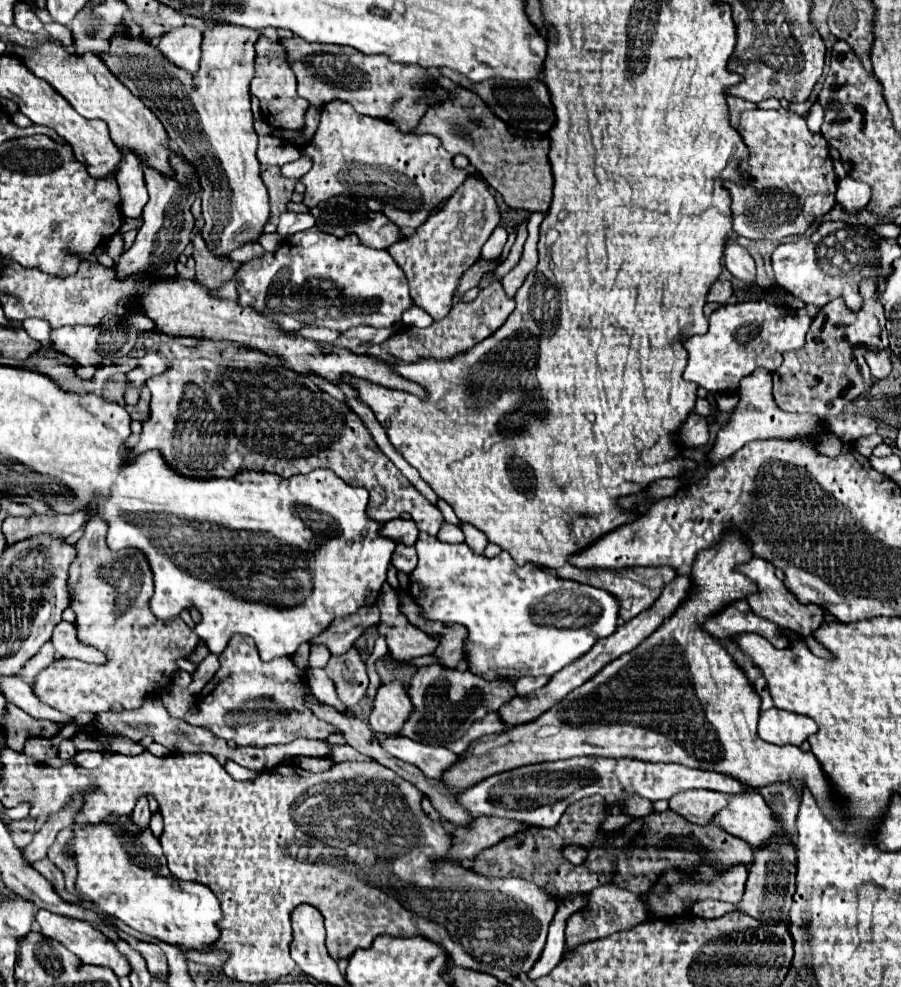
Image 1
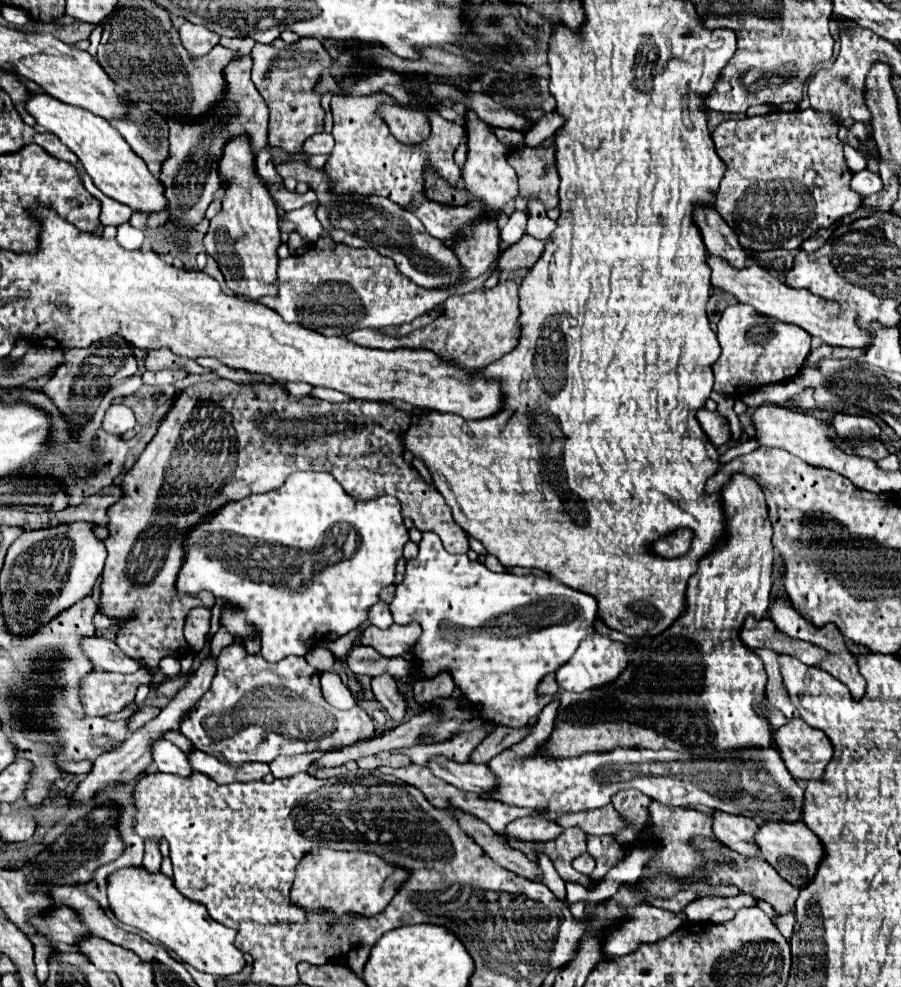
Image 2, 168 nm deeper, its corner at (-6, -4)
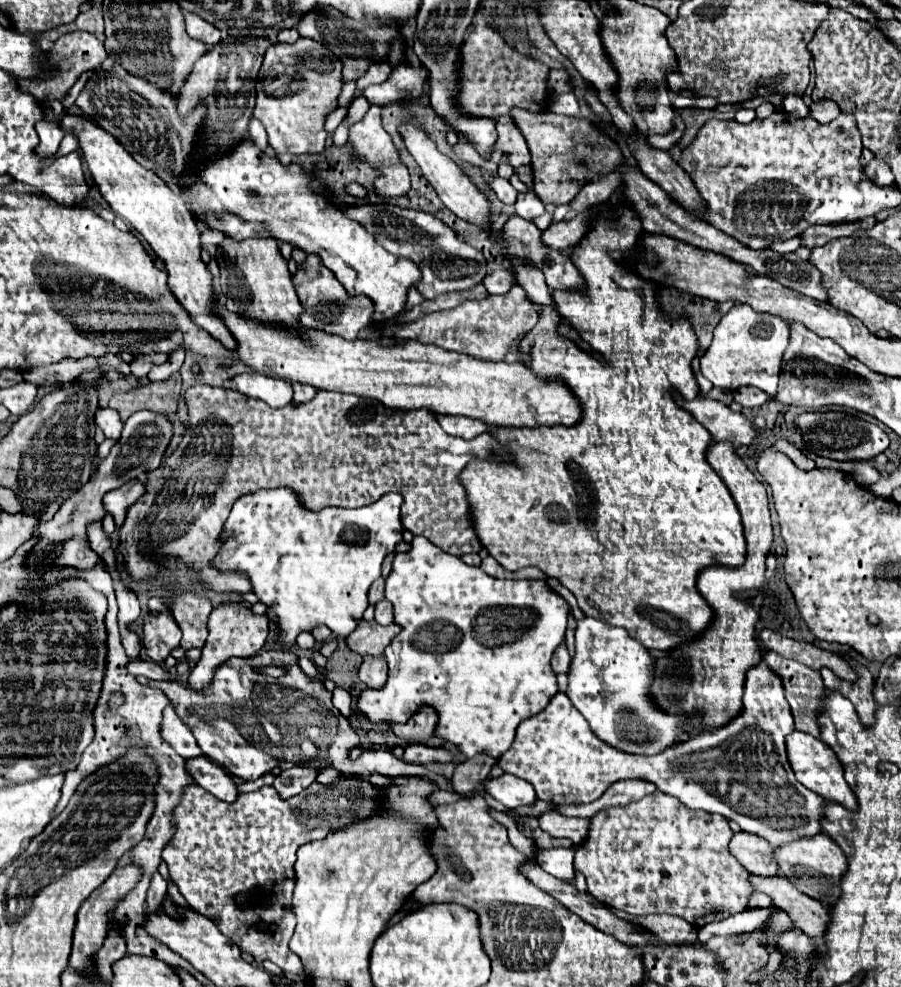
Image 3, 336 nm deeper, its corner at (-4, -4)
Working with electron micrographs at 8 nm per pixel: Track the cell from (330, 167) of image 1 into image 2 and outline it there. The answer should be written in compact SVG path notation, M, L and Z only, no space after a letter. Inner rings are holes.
M386 93L368 95L368 97L344 97L344 99L342 95L332 97L332 115L334 115L332 135L336 139L336 147L332 149L330 159L326 163L330 181L334 183L332 193L336 197L350 195L350 193L386 197L398 203L400 207L412 211L424 223L424 227L432 237L440 241L454 241L456 231L470 227L476 219L480 219L480 215L484 215L484 209L458 209L458 207L444 207L434 201L428 201L424 197L422 171L426 163L432 163L440 171L442 179L454 185L462 173L460 167L454 163L452 155L464 137L464 129L452 121L446 121L436 111L429 111L428 119L432 129L430 137L420 145L404 145L388 131L384 119L376 115L378 107L387 103L405 106Z

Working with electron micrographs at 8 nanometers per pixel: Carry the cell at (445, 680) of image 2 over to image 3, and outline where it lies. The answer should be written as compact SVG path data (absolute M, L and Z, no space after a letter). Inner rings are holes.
M422 705L414 715L410 715L410 719L406 723L394 725L392 731L404 739L422 743L432 735L432 731L436 729L436 723L438 723L436 709L430 705Z

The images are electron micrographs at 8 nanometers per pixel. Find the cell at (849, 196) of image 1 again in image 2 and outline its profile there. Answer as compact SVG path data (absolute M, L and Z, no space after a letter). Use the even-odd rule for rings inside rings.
M864 169L860 173L854 173L852 189L858 191L862 197L868 197L870 193L878 193L882 189L882 179L880 179L878 173L872 173L870 169Z

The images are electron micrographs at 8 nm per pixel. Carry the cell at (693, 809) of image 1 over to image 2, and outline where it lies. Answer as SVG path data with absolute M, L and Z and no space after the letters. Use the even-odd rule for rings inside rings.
M718 811L714 815L714 827L712 829L714 829L714 835L718 837L718 841L722 841L732 851L736 851L744 857L756 857L758 855L756 843L754 843L754 835L758 831L758 825L752 819Z

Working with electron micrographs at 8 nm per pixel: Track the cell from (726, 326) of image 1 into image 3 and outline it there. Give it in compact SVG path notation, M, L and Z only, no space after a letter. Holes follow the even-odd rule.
M734 305L714 329L710 347L700 357L700 373L714 387L736 391L742 385L754 385L774 395L784 351L790 345L790 325L774 315L756 313L750 305Z

